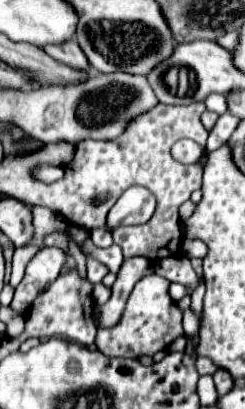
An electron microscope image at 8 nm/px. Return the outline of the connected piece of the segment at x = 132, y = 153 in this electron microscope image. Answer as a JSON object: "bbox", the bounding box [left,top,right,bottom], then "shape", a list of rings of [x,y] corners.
{"bbox":[16,103,208,263],"shape":[[[158,103],[152,111],[140,115],[140,119],[132,119],[124,129],[124,135],[110,141],[94,141],[84,139],[76,143],[76,155],[72,163],[64,167],[64,177],[52,185],[36,181],[33,177],[26,181],[20,191],[16,191],[16,199],[30,205],[42,205],[52,211],[62,213],[70,223],[76,223],[91,231],[94,228],[106,227],[106,215],[116,199],[132,185],[142,185],[154,193],[158,205],[154,217],[136,227],[114,229],[114,243],[122,249],[124,259],[142,255],[148,257],[150,263],[158,263],[164,257],[178,255],[182,241],[182,225],[178,217],[178,207],[190,199],[192,191],[202,185],[202,165],[178,163],[170,149],[180,139],[192,139],[198,145],[206,147],[208,131],[200,123],[200,115],[206,111],[204,103],[190,105],[162,105]]]}

